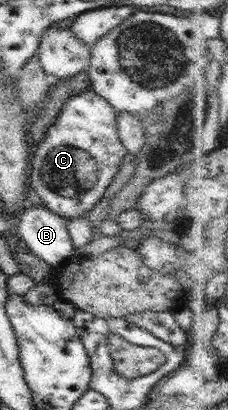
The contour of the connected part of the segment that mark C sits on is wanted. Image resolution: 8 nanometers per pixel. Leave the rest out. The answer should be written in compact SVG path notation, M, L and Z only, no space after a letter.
M92 87L66 101L45 138L32 149L29 185L52 212L68 220L82 218L102 199L128 151L118 137L118 115Z

